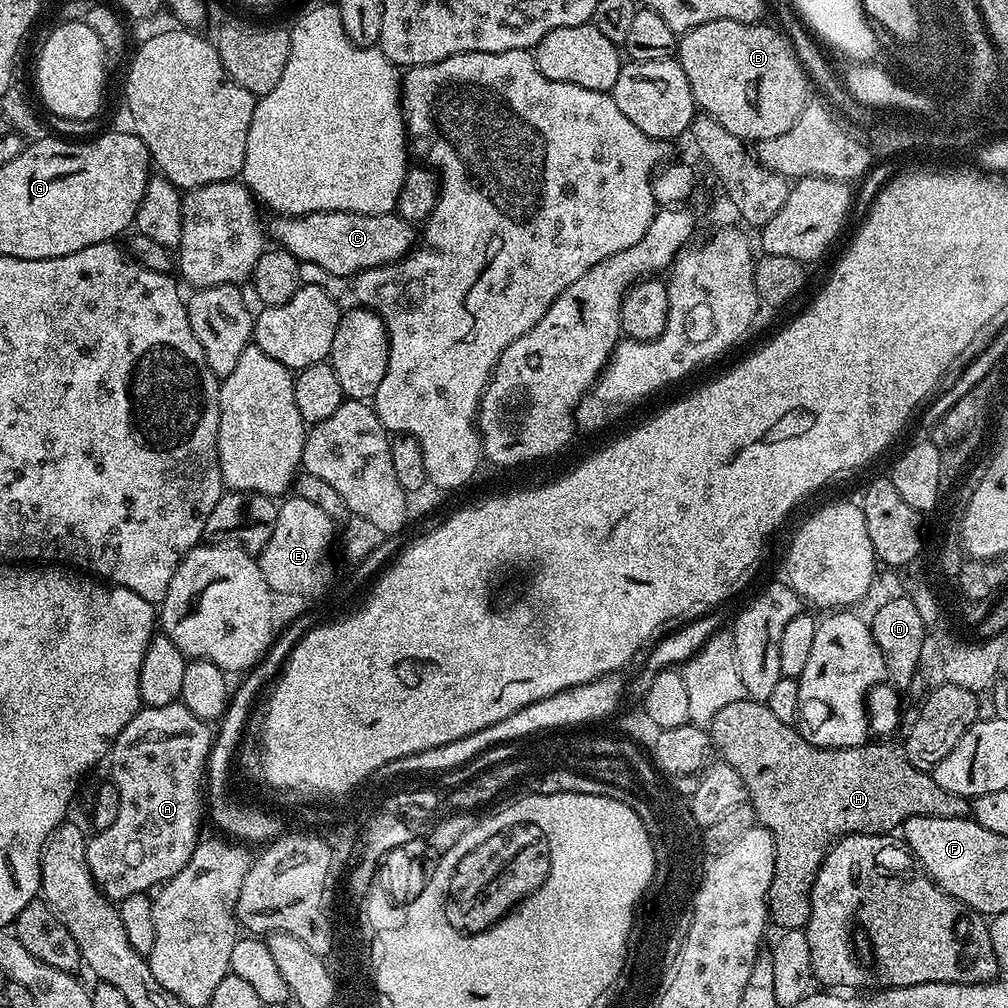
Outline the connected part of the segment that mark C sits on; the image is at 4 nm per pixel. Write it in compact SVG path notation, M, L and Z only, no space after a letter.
M395 211L386 214L358 214L357 212L311 212L305 216L281 216L271 217L266 232L272 236L279 247L285 248L294 258L305 264L313 264L322 270L326 270L335 276L355 278L360 272L370 270L374 266L392 264L396 260L408 255L418 240L418 232L414 229L413 221L404 220L396 215Z

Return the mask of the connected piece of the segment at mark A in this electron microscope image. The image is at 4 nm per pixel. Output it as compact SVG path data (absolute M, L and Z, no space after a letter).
M177 702L157 708L141 707L112 743L110 783L118 790L118 818L114 818L114 826L106 826L106 830L96 832L94 838L88 840L88 865L96 884L109 900L121 902L130 895L147 893L171 880L190 862L202 836L202 785L206 780L213 735L209 721L200 720L190 714L186 705Z

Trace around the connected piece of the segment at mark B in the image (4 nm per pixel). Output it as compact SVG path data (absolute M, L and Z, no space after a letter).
M715 20L690 29L683 33L678 40L678 59L682 70L686 70L686 82L690 82L690 90L696 99L697 109L705 116L713 116L718 122L718 126L726 126L726 130L730 130L730 134L734 134L739 140L745 142L759 142L770 138L778 138L778 134L786 134L786 130L790 130L790 126L794 126L798 114L802 114L805 104L809 103L810 100L810 96L808 96L808 88L810 89L808 73L805 72L804 65L801 64L795 47L790 43L787 35L783 36L778 29L771 28L770 25L764 23L747 24L746 22L734 22L733 20Z

